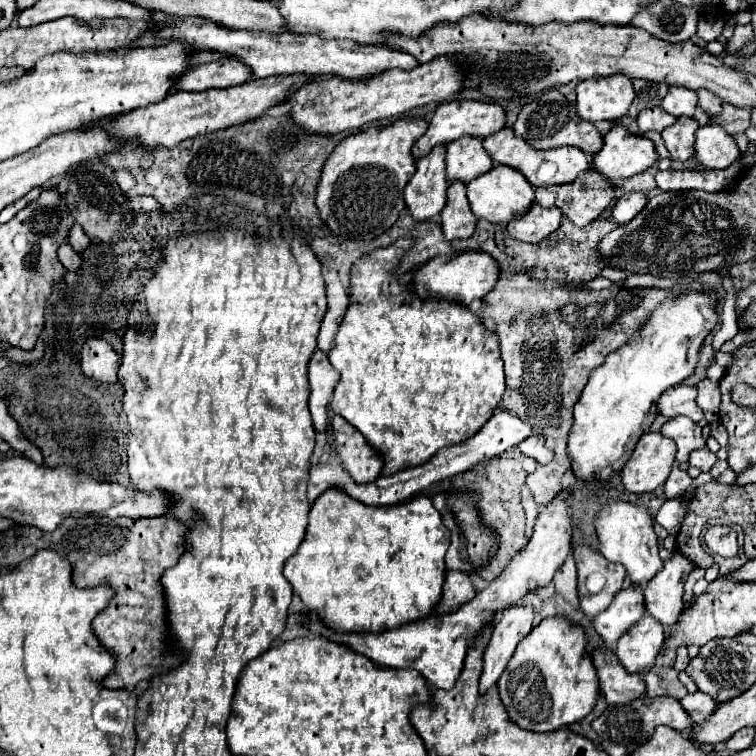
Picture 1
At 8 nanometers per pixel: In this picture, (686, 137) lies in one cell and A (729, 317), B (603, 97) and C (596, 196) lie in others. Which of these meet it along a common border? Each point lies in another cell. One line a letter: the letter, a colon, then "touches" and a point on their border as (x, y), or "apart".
A: apart
B: apart
C: apart

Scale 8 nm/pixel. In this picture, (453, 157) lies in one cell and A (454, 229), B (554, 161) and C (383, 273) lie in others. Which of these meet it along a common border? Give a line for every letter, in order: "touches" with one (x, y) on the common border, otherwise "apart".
A: touches (458, 181)
B: touches (487, 152)
C: apart

